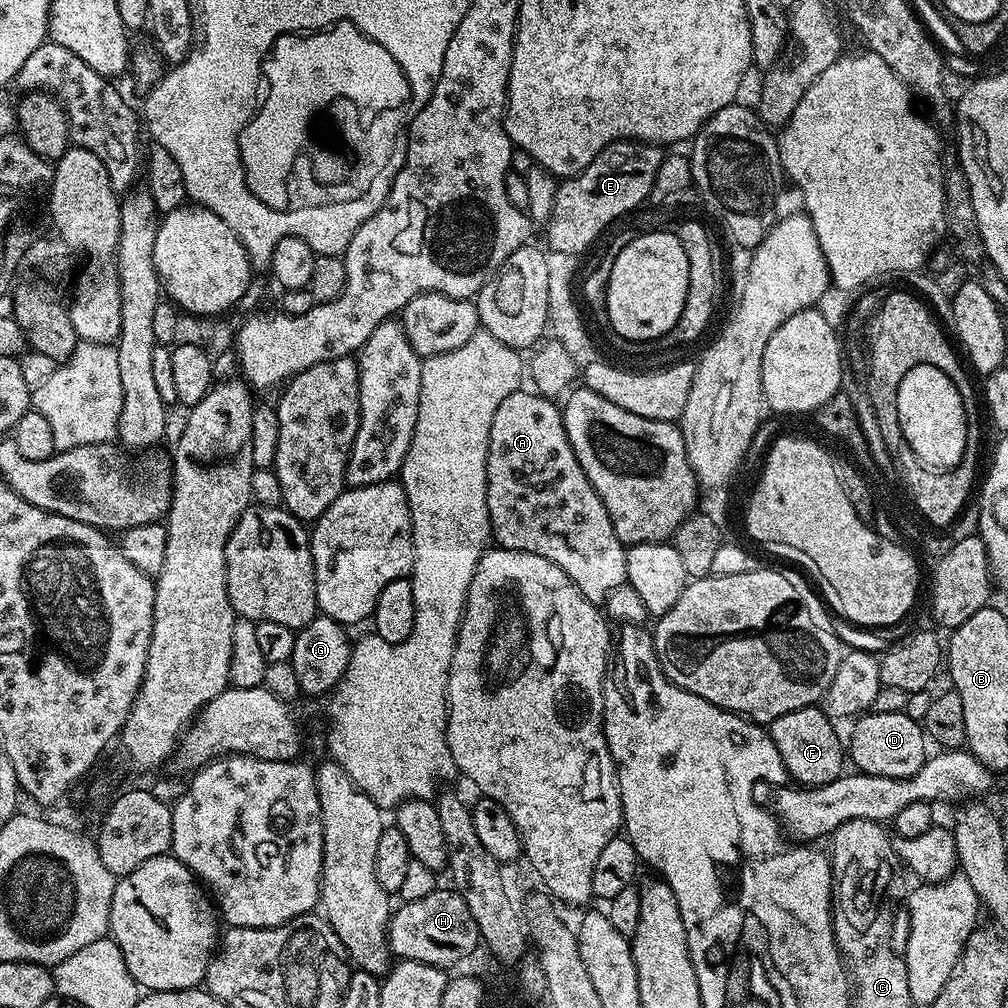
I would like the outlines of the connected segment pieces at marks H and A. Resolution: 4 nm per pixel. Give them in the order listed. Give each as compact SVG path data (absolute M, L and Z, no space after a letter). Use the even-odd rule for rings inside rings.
M437 887L436 891L426 894L426 898L410 900L399 905L388 922L388 947L393 957L400 960L417 960L423 964L433 964L435 968L451 969L451 964L464 960L477 947L481 947L480 931L474 922L474 914L466 907L466 902L455 890Z
M521 390L502 401L502 406L498 406L494 414L494 422L490 422L486 454L486 506L492 535L499 547L538 554L554 562L554 566L568 575L570 582L578 586L580 593L591 604L600 606L612 591L627 585L628 554L610 522L610 514L606 514L606 506L602 506L602 498L598 498L594 486L590 486L590 478L586 478L570 446L563 411L552 404L555 403L549 397L541 396L535 390Z

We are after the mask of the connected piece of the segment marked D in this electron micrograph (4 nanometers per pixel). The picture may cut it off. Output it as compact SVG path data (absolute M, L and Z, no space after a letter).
M869 711L855 721L852 741L847 741L846 752L857 764L861 773L872 772L875 776L886 778L906 778L921 768L926 759L924 744L926 733L921 721L907 716L906 712L878 713Z

